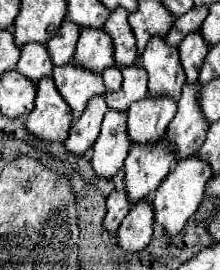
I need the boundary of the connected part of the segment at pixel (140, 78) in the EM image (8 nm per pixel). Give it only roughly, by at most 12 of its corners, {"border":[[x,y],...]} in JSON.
{"border":[[136,65],[120,69],[124,83],[106,93],[110,109],[128,111],[146,97],[146,71]]}

